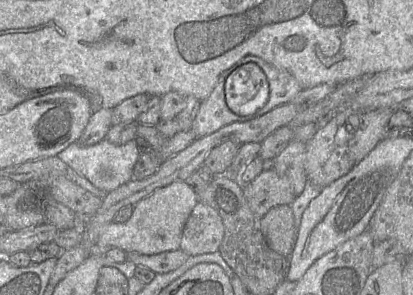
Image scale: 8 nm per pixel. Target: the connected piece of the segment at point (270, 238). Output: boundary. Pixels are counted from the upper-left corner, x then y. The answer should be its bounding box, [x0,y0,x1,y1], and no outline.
[259,205,297,256]

